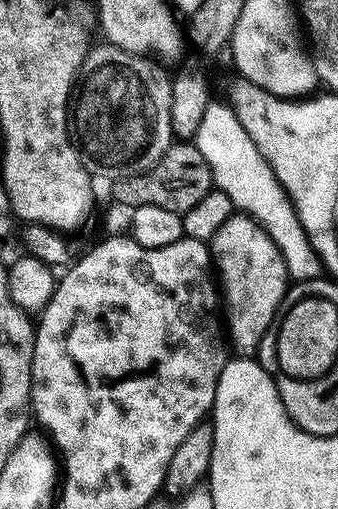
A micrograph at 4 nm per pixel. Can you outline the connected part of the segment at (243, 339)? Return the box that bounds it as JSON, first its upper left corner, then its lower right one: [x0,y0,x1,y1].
[210,213,288,356]

